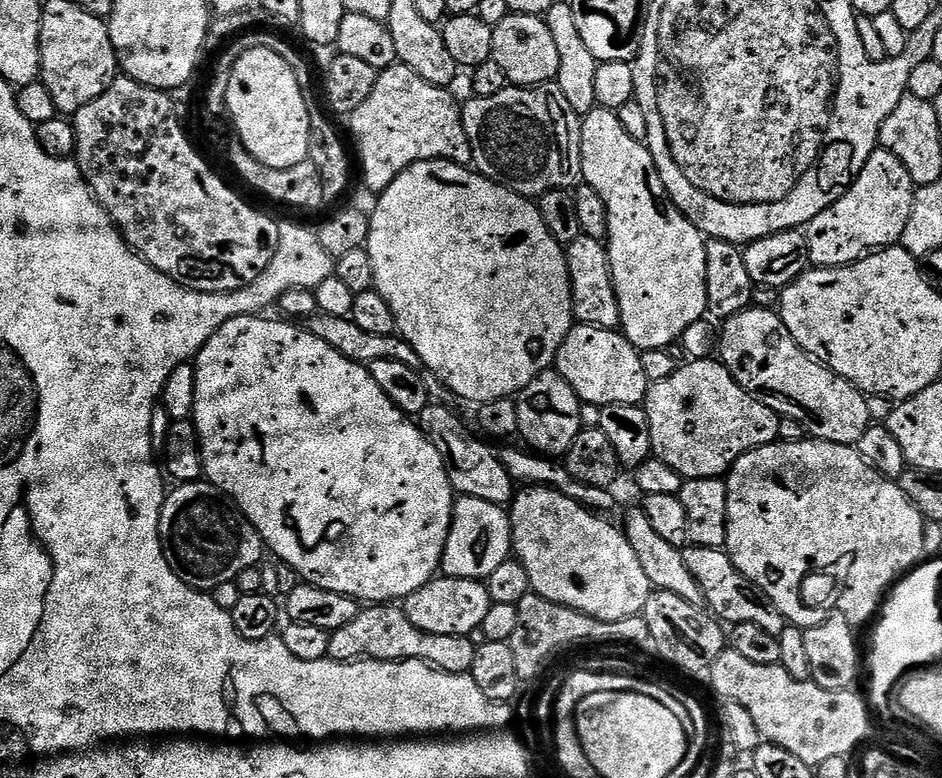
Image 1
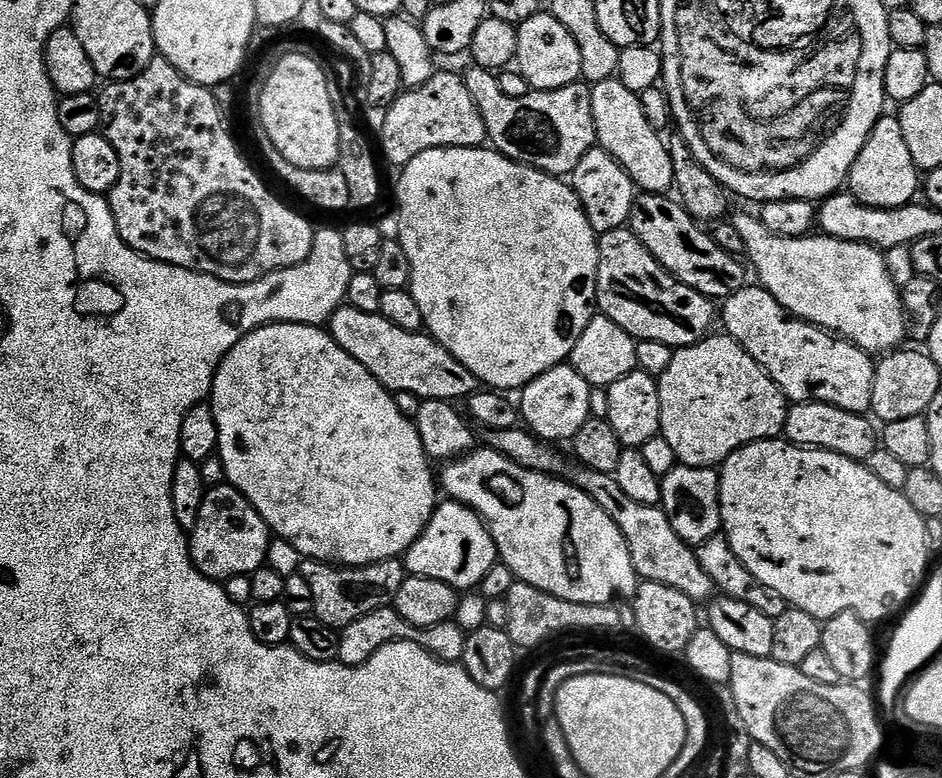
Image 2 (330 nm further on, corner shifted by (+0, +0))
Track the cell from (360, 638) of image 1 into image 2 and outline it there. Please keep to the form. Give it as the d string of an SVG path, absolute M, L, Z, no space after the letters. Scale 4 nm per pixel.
M392 606L382 607L377 612L370 613L369 616L363 616L361 620L355 620L353 624L342 629L339 637L340 645L336 654L339 663L345 664L347 668L361 668L379 648L392 643L393 640L410 640L413 644L419 644L421 648L425 648L437 660L454 664L463 661L468 641L466 633L455 622L439 624L434 628L416 628L412 624L407 624Z

